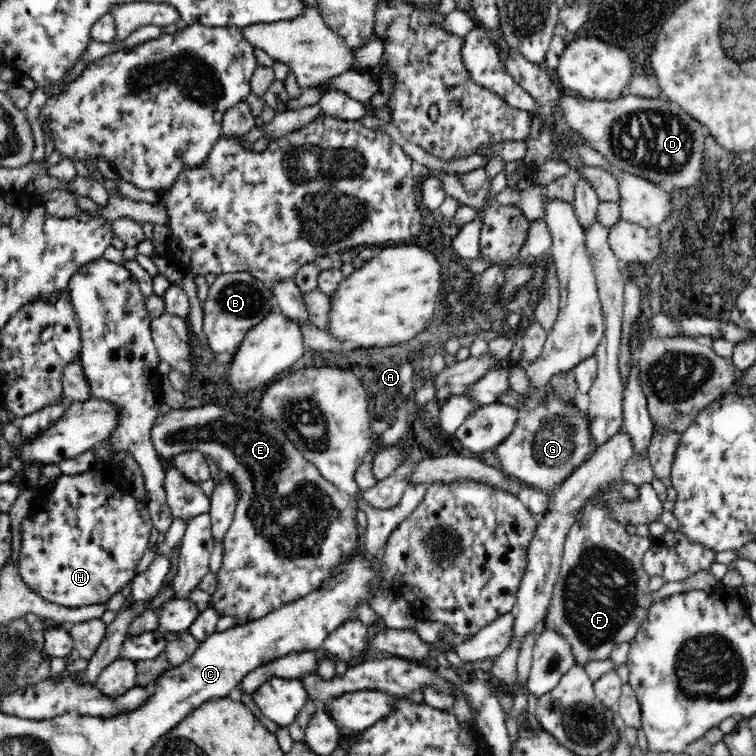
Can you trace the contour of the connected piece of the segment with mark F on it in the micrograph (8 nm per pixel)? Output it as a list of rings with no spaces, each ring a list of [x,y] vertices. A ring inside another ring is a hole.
[[[624,478],[603,482],[579,510],[577,522],[574,523],[565,542],[562,569],[556,580],[551,602],[547,611],[546,626],[554,627],[568,638],[572,651],[576,653],[576,664],[583,665],[587,660],[604,660],[609,658],[611,650],[621,642],[630,642],[644,623],[654,603],[650,591],[650,576],[644,571],[642,556],[650,547],[650,537],[633,535],[626,531],[624,524],[614,517],[614,511],[602,501],[602,496],[615,488],[625,498],[637,500],[641,497],[641,488]]]

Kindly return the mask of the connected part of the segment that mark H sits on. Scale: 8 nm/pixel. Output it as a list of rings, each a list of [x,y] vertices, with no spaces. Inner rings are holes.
[[[92,470],[79,472],[76,474],[62,473],[51,486],[42,486],[39,493],[34,497],[32,511],[24,517],[18,528],[20,536],[16,539],[20,543],[20,555],[18,558],[20,575],[24,582],[28,584],[36,593],[38,600],[51,600],[54,604],[62,604],[69,608],[80,608],[80,606],[90,606],[90,604],[105,604],[114,596],[120,593],[124,587],[130,585],[137,576],[137,568],[150,546],[150,534],[152,534],[153,522],[146,503],[138,502],[128,490],[118,488],[110,481],[108,472],[96,473]]]

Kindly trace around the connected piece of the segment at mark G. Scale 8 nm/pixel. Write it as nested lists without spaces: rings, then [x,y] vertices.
[[[557,394],[548,397],[546,407],[535,405],[528,414],[518,411],[518,421],[512,432],[493,450],[494,456],[498,459],[499,468],[507,475],[520,479],[531,489],[548,494],[564,477],[567,477],[572,469],[582,464],[590,457],[590,439],[586,415],[582,417],[578,409],[574,409],[572,402],[561,402]]]

